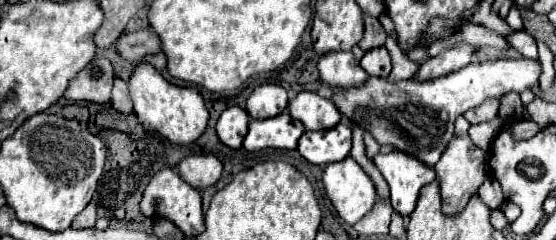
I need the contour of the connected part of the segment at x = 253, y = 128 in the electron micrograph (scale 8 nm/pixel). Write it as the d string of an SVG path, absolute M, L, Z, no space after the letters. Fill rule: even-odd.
M286 111L272 119L252 119L248 127L248 135L244 137L246 151L260 149L296 149L300 135L304 133L304 125L292 119Z

